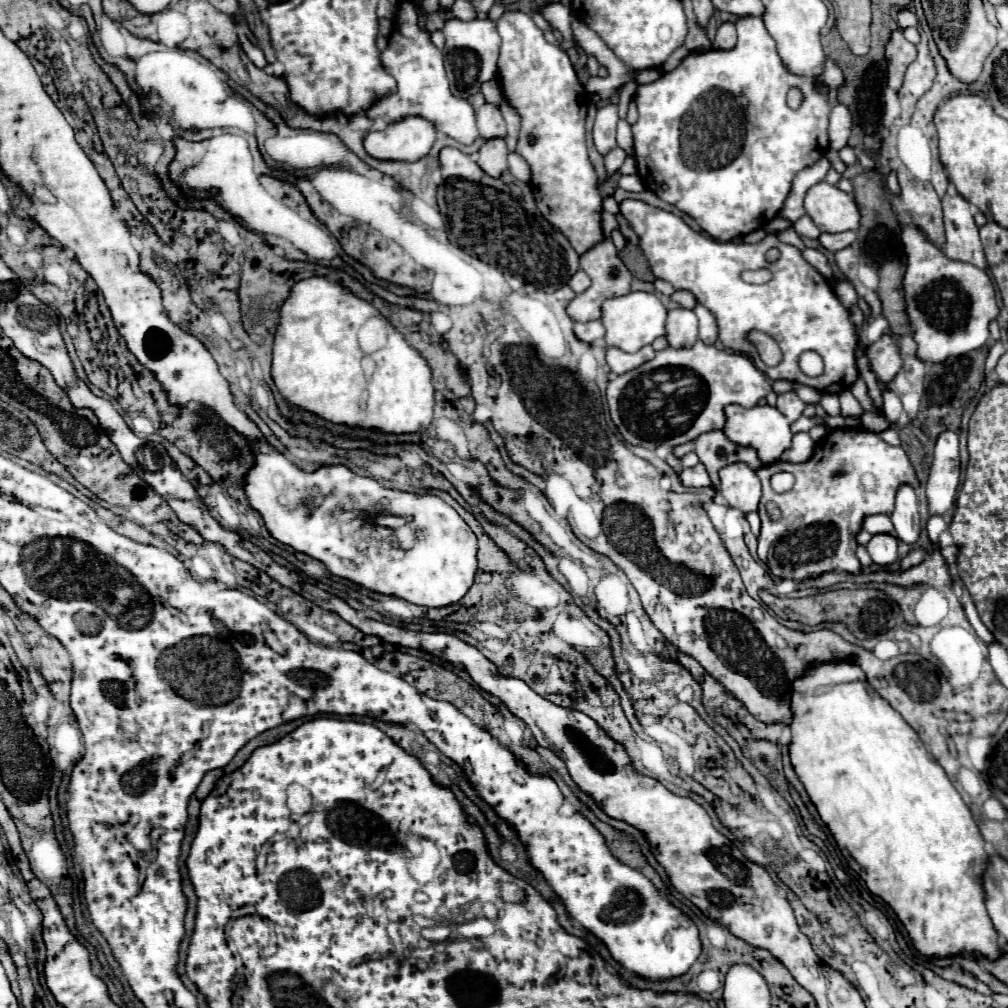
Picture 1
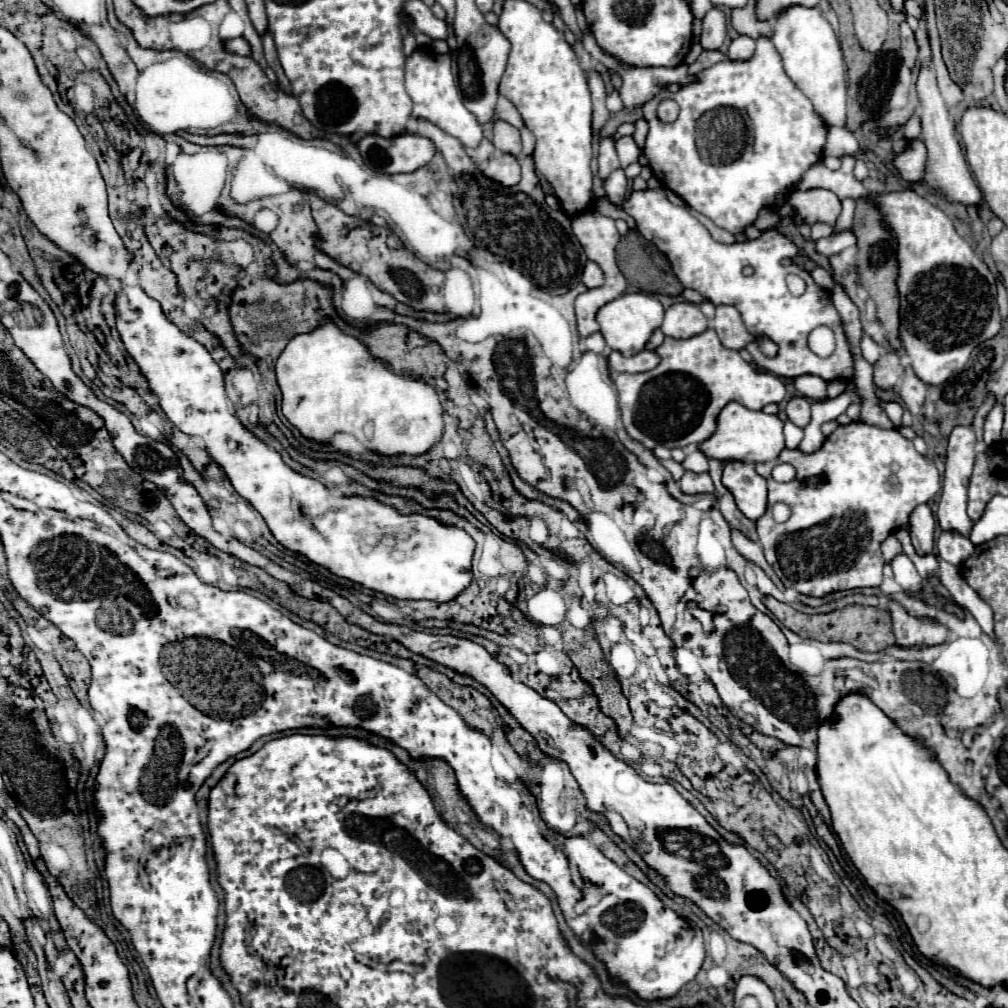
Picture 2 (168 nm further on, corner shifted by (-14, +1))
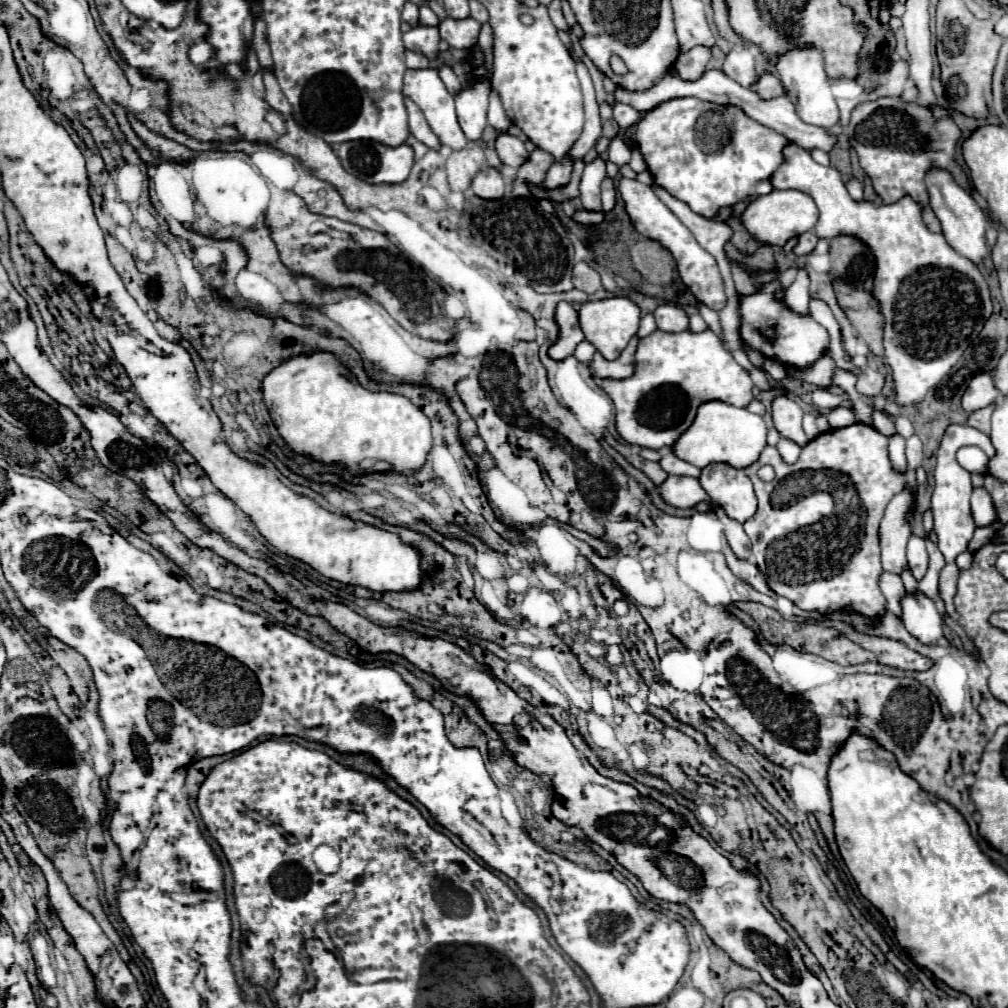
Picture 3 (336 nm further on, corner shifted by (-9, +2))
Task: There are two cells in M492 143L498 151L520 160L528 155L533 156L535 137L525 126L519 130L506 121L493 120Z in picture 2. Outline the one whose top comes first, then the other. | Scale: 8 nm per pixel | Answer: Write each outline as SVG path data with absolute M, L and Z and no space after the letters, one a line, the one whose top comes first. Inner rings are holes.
M493 120L492 143L498 151L513 155L516 160L522 159L521 130L506 121Z
M523 126L521 129L521 143L522 143L522 158L525 156L533 156L535 148L534 134L527 127Z

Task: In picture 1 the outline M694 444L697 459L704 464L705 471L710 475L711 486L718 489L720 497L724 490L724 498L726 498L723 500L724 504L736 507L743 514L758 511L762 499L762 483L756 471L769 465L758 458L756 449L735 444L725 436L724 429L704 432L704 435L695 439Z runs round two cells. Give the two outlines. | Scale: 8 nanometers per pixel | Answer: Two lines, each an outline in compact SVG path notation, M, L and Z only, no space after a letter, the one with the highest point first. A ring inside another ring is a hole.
M724 429L704 432L694 441L695 453L700 463L704 464L705 471L710 475L711 486L719 487L719 471L736 462L748 464L754 471L766 468L768 464L758 458L756 449L749 446L739 446L725 436Z
M736 462L724 466L719 471L718 496L722 496L724 490L724 504L736 507L748 514L758 511L762 499L762 483L756 471L748 467L748 464Z

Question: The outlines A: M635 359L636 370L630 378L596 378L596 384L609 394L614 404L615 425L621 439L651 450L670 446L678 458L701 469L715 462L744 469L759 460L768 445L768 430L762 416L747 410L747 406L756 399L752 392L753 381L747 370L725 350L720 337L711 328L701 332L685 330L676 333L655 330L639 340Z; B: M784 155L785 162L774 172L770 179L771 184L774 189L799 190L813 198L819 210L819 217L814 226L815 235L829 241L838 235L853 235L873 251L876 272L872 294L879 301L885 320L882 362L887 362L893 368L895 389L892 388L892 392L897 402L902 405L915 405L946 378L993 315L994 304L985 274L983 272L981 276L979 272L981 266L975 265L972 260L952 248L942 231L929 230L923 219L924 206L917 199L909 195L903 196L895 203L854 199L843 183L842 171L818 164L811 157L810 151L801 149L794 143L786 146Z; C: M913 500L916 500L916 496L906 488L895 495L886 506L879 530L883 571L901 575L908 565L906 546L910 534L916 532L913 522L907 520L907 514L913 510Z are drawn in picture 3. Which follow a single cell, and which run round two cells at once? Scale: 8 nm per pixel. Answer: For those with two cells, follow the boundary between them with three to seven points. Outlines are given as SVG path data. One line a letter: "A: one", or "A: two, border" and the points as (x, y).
A: two, border (746, 408), (719, 400), (703, 403), (696, 410), (692, 424), (674, 442), (672, 447)
B: one
C: one

